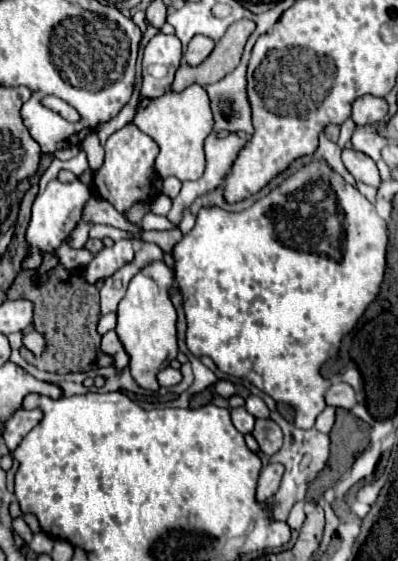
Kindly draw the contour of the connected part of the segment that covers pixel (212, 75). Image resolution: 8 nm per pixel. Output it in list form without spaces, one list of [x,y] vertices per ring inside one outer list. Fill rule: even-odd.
[[[249,19],[237,21],[217,41],[215,49],[211,51],[211,55],[201,65],[191,67],[185,61],[181,61],[177,75],[175,75],[175,81],[171,85],[171,91],[181,93],[183,89],[187,89],[193,83],[205,87],[205,85],[217,83],[225,75],[229,75],[239,65],[243,47],[245,47],[249,35],[253,33],[253,29],[255,29],[253,21],[249,21]]]

